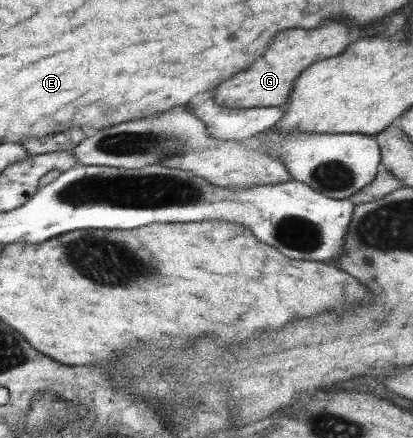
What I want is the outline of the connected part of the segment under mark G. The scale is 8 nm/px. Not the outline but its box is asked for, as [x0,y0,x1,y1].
[212,24,350,109]

